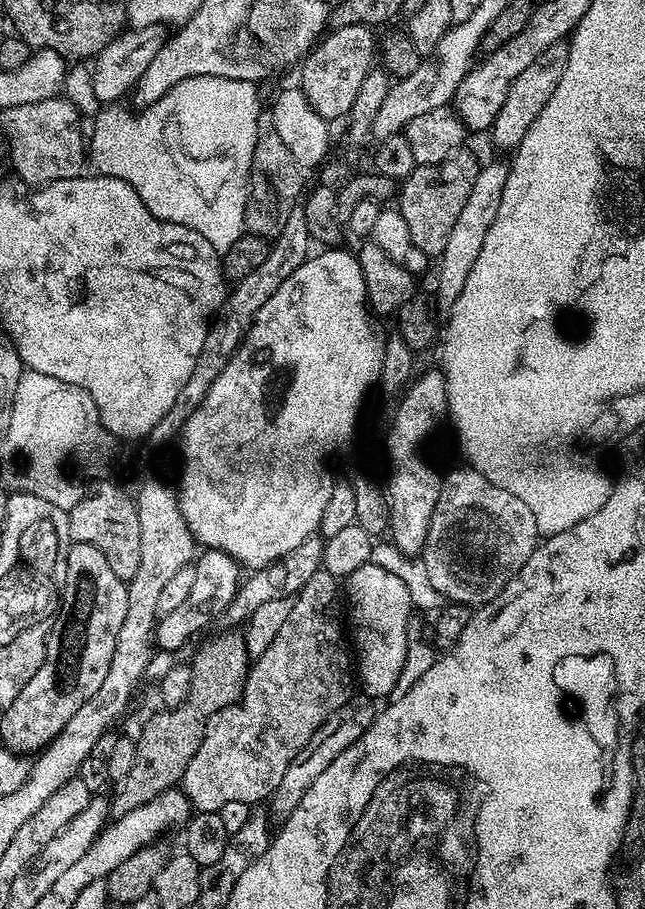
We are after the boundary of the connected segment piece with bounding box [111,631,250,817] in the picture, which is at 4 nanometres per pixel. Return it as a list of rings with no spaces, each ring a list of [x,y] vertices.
[[[239,631],[220,632],[197,650],[196,657],[190,660],[190,690],[184,701],[150,717],[140,737],[135,737],[133,766],[119,785],[120,793],[111,799],[111,811],[117,817],[150,802],[150,798],[183,781],[190,758],[194,758],[194,754],[198,754],[198,746],[202,746],[209,718],[240,699],[249,667],[250,657]]]

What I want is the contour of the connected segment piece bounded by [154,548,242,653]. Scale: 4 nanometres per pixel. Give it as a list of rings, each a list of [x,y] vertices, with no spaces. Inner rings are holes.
[[[216,548],[201,551],[194,560],[194,587],[190,594],[182,601],[182,606],[163,613],[156,621],[154,629],[154,644],[161,652],[181,651],[180,647],[191,636],[196,636],[211,620],[212,615],[220,607],[231,605],[233,598],[240,591],[242,583],[242,568],[234,557]]]

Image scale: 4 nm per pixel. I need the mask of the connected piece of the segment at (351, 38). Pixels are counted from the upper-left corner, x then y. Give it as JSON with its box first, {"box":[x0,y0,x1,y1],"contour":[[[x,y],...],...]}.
{"box":[298,24,374,122],"contour":[[[366,24],[332,28],[329,36],[327,33],[299,65],[298,87],[306,94],[310,106],[314,106],[324,120],[330,122],[351,113],[354,98],[358,98],[358,90],[362,90],[362,78],[366,78],[368,71],[374,67],[372,32],[373,29]]]}

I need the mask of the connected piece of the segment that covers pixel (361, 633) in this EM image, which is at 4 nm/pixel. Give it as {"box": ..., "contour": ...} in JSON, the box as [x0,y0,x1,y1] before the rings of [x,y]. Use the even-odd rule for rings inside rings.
{"box":[346,563,414,697],"contour":[[[366,563],[346,577],[346,604],[352,607],[352,624],[350,620],[350,640],[354,645],[354,672],[358,677],[358,688],[365,697],[391,697],[395,683],[402,671],[407,652],[407,620],[414,613],[410,592],[406,583],[395,574],[390,574],[382,566]]]}

